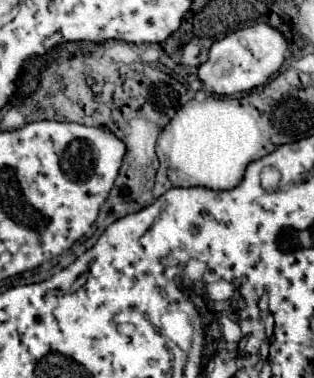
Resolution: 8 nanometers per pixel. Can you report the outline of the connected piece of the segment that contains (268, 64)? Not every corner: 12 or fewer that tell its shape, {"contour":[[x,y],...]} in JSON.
{"contour":[[269,24],[217,40],[199,78],[219,96],[265,84],[287,42]]}

